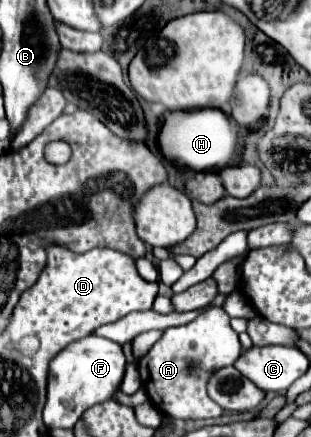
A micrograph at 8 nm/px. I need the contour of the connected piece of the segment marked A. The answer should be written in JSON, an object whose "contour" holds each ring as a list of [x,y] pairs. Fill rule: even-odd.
{"contour":[[[222,307],[202,311],[192,323],[164,329],[162,337],[138,361],[142,385],[150,401],[174,419],[210,419],[220,417],[222,409],[212,403],[206,393],[206,383],[214,371],[234,365],[242,345],[238,333],[230,327],[230,317]]]}

